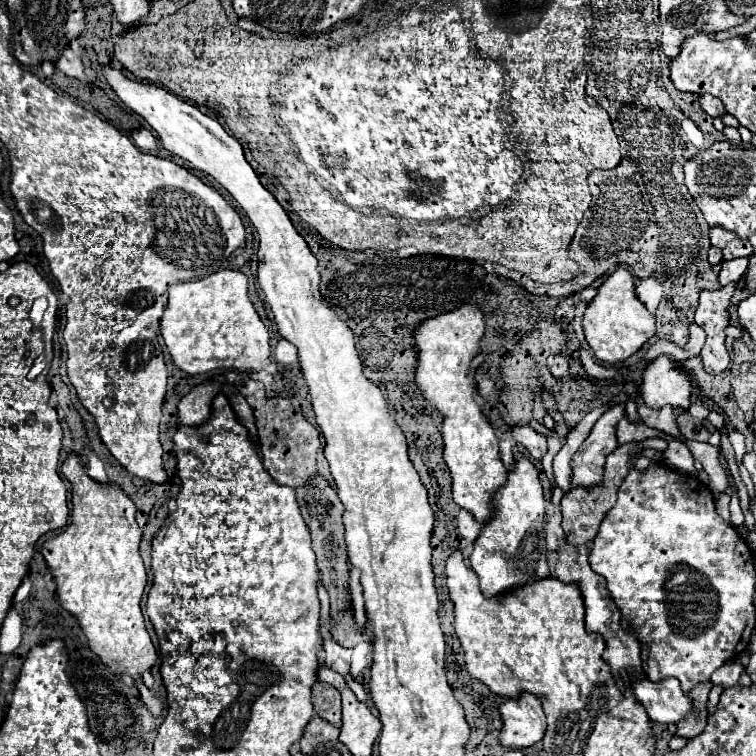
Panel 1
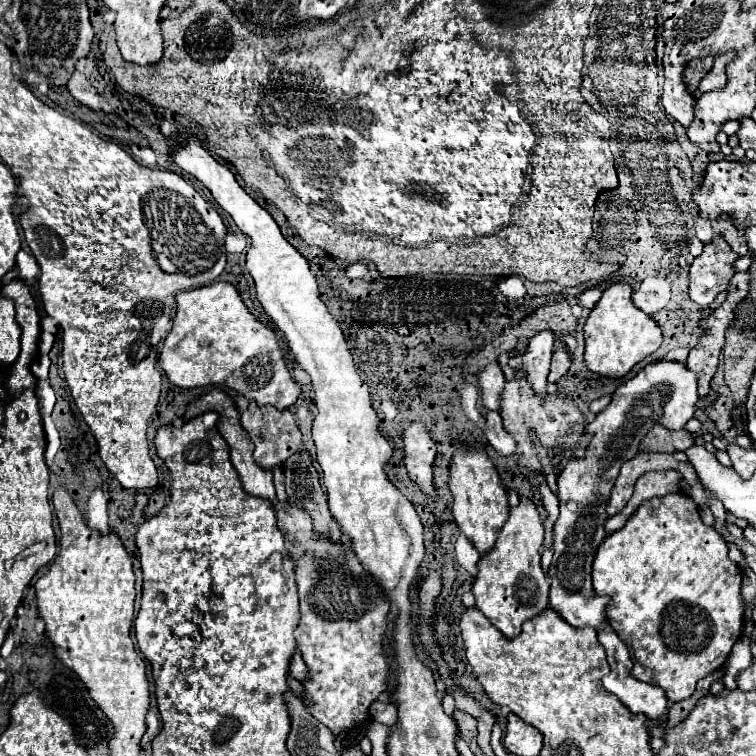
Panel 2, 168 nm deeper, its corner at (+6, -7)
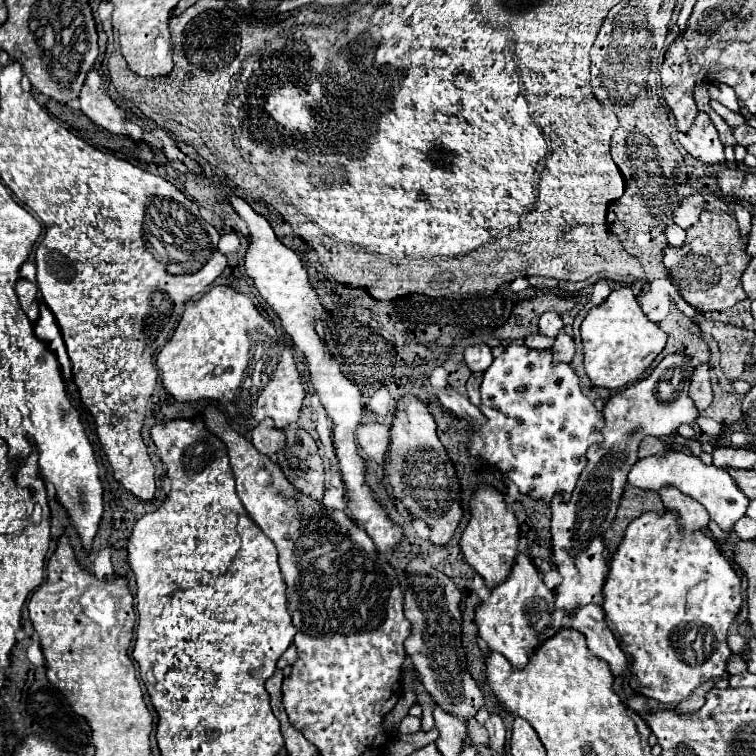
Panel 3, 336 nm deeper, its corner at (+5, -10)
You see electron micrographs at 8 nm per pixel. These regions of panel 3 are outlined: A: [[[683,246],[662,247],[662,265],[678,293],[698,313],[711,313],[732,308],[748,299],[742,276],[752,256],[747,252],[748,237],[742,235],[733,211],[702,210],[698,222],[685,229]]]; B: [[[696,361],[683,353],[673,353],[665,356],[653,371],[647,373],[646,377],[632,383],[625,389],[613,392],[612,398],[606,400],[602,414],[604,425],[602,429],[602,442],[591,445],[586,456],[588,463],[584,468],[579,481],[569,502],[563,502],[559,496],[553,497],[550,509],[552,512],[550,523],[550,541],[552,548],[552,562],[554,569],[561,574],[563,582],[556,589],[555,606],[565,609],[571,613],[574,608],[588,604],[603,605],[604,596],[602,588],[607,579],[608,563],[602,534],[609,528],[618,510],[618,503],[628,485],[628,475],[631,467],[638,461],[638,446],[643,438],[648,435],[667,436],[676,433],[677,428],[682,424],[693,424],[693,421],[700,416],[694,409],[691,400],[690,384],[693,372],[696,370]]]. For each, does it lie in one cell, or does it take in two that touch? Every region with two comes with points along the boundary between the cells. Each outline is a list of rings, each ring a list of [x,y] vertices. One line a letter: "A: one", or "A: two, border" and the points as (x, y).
A: one
B: one

